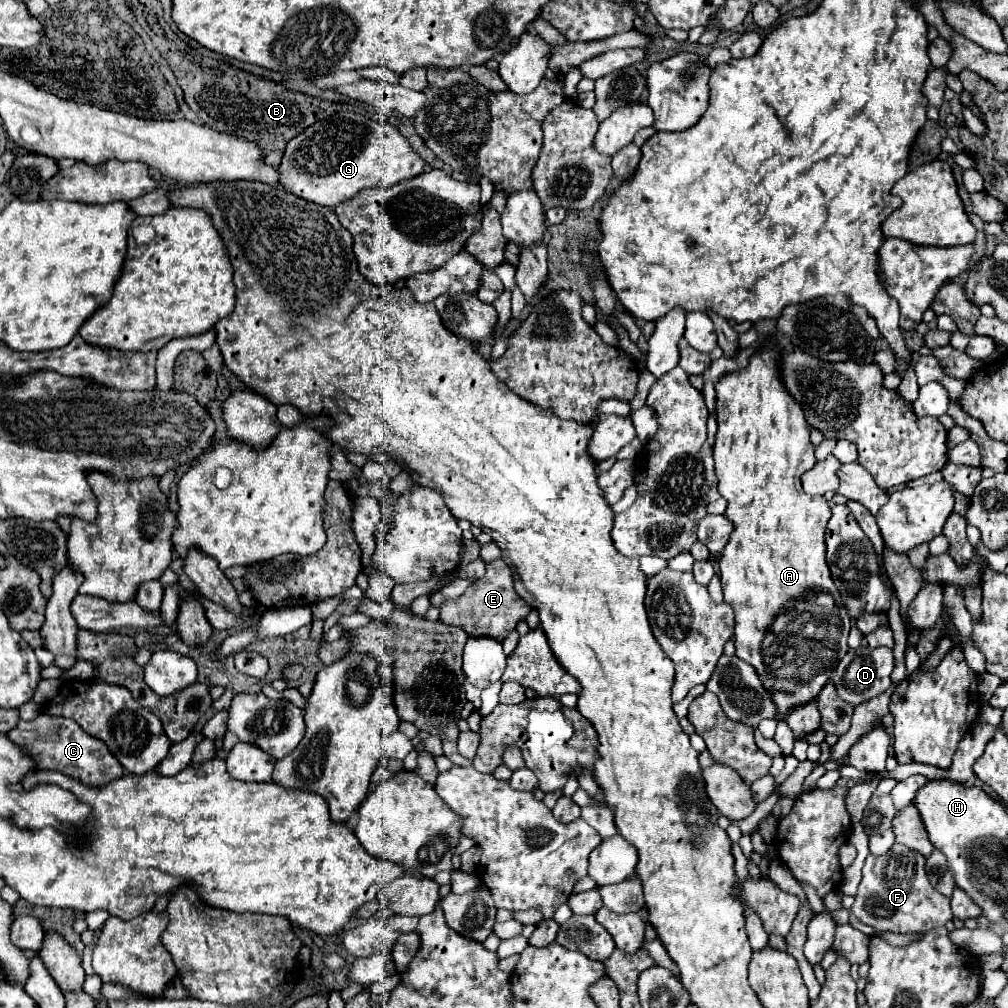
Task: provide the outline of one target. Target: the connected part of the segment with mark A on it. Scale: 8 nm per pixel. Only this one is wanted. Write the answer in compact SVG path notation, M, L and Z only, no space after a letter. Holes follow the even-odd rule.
M766 349L756 353L750 359L750 365L742 371L734 371L724 375L716 383L718 403L716 403L716 445L714 445L714 461L716 461L716 477L718 491L728 501L724 517L732 521L734 531L730 533L730 541L722 551L718 561L720 581L724 601L734 609L734 643L736 657L750 663L758 677L764 683L764 689L774 699L778 707L778 719L784 719L786 711L806 705L818 697L818 691L828 683L834 667L838 667L842 655L846 655L848 645L848 629L840 629L838 625L818 627L818 633L812 633L810 641L800 641L796 649L788 647L784 635L770 635L770 623L774 623L776 615L790 609L792 601L804 599L810 593L830 593L834 595L836 605L840 605L838 591L830 577L830 569L826 565L826 547L824 547L824 531L830 519L830 507L820 495L806 495L800 483L800 475L814 467L814 445L810 443L808 423L802 415L800 403L792 395L786 393L780 377L778 377L778 349ZM806 663L812 667L812 679L802 679L802 667Z

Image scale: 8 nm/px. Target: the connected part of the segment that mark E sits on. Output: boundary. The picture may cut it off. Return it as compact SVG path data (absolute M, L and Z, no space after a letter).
M490 561L486 563L492 571L486 571L486 575L478 581L474 581L458 599L454 601L446 601L440 607L440 621L446 625L458 625L462 629L468 627L468 635L470 637L490 637L490 639L498 639L504 641L504 637L516 629L516 625L520 621L526 619L526 615L530 613L530 607L526 601L522 601L514 587L512 587L512 569L502 561Z

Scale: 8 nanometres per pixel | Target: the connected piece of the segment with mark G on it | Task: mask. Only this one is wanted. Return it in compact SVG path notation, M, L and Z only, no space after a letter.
M338 111L290 139L278 167L280 183L288 193L326 207L352 199L360 189L392 187L422 171L424 161L392 125L352 111Z

